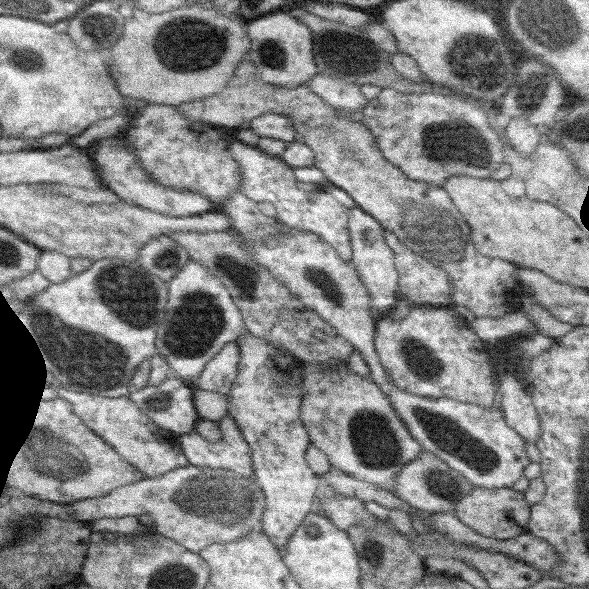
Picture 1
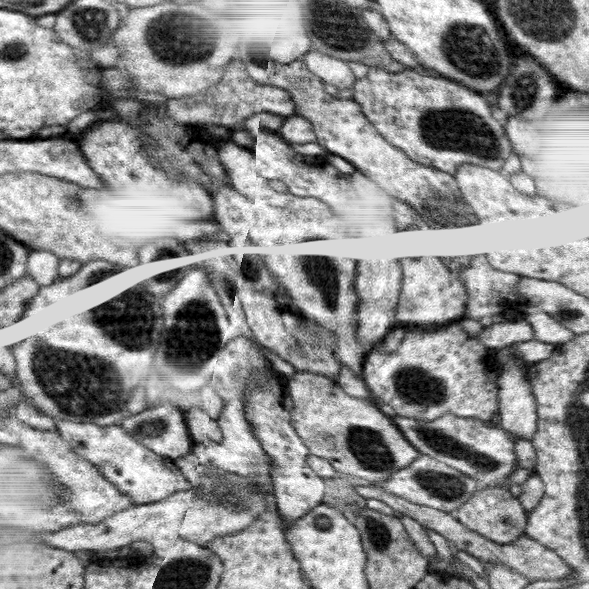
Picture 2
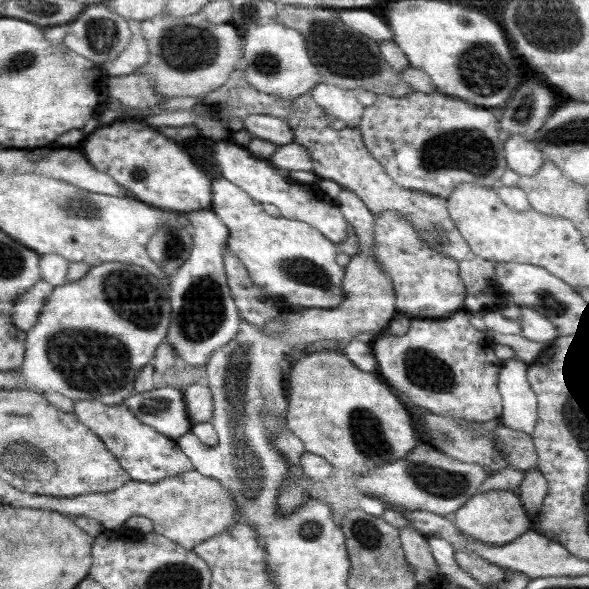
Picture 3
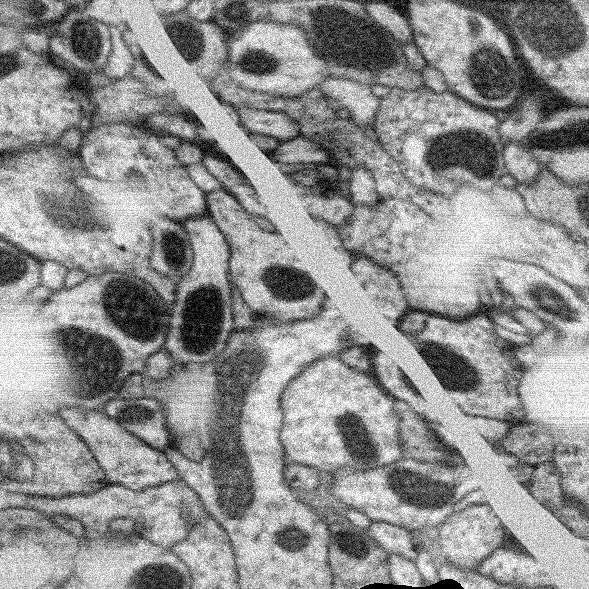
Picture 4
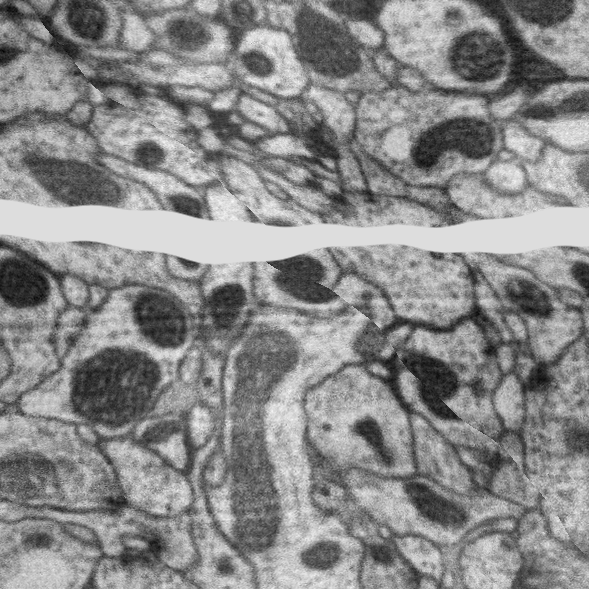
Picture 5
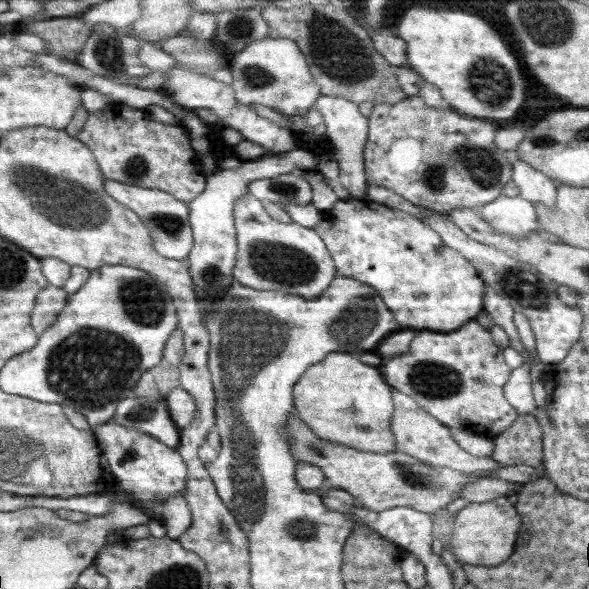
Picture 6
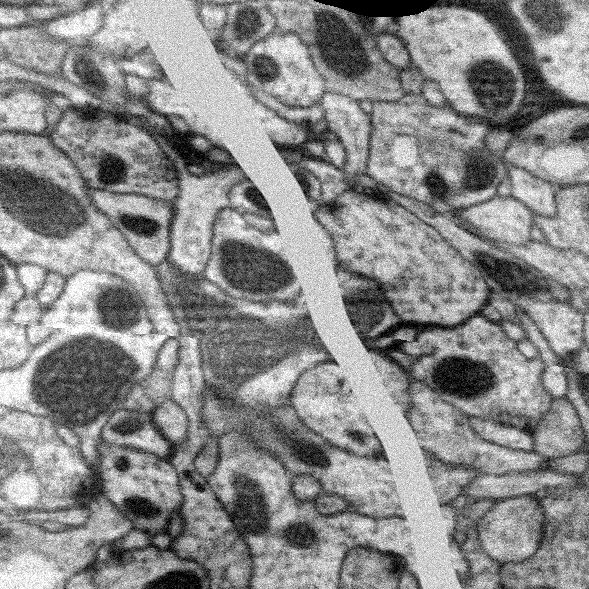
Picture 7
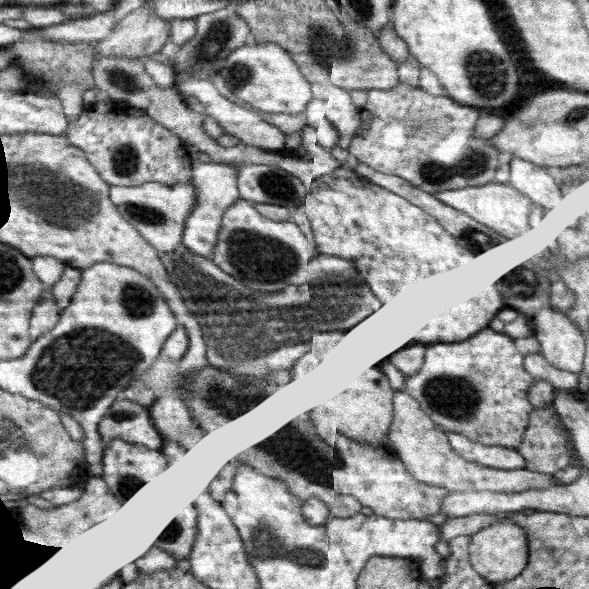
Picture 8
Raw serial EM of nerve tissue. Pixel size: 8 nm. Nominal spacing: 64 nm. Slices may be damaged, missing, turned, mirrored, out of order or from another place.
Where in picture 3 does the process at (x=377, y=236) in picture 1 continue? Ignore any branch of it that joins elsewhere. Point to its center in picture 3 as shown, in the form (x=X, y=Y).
(x=307, y=557)

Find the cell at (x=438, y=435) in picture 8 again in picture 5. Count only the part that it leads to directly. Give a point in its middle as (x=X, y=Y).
(x=434, y=456)

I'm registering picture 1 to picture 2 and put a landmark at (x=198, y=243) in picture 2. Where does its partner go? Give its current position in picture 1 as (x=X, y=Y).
(x=200, y=236)

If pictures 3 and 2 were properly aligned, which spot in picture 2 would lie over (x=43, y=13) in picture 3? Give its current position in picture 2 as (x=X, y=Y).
(x=31, y=5)

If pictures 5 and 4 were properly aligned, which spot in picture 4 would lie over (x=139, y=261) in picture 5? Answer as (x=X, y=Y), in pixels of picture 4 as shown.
(x=125, y=253)

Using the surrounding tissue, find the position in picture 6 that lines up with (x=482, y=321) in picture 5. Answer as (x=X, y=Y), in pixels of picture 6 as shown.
(x=486, y=319)

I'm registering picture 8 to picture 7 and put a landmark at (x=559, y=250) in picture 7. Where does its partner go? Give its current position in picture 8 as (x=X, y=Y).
(x=572, y=252)

